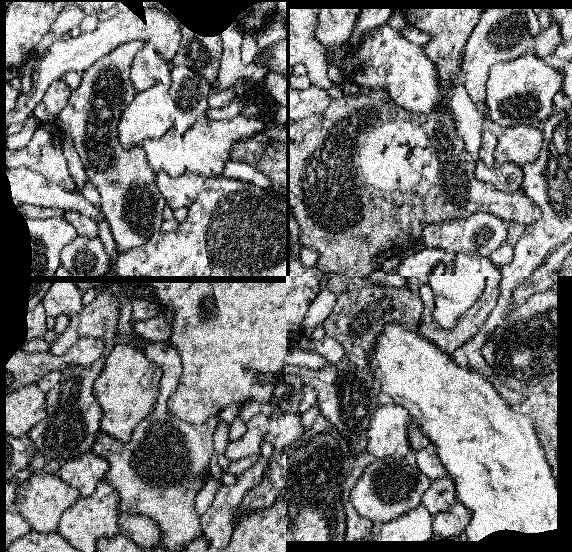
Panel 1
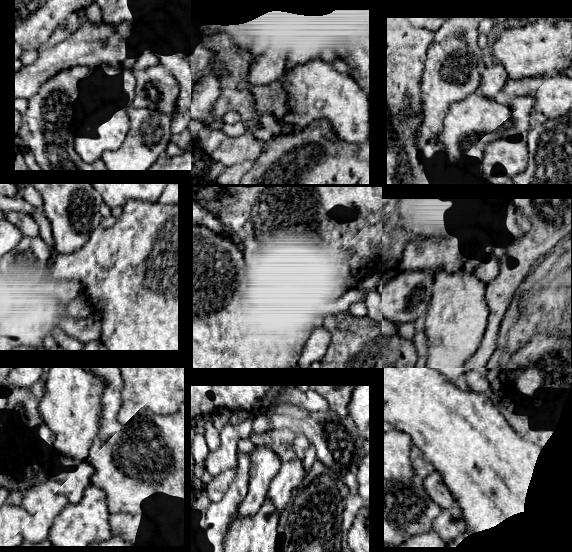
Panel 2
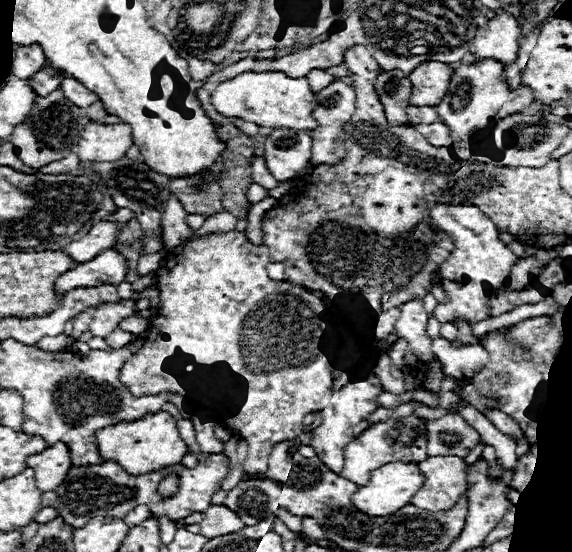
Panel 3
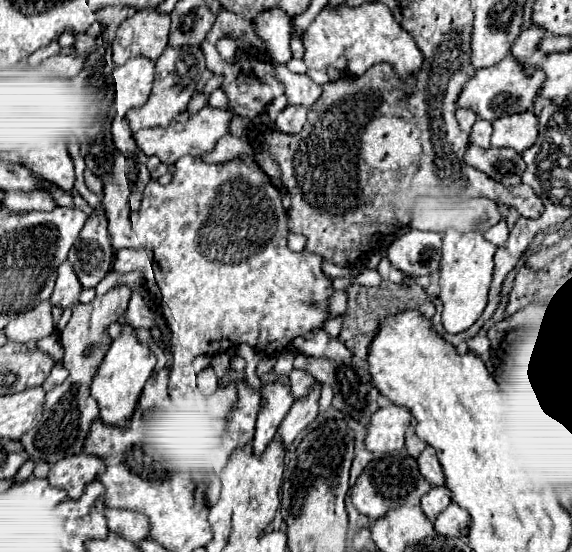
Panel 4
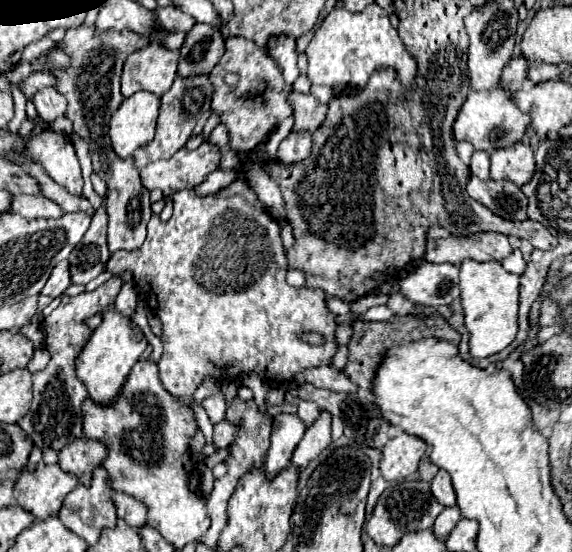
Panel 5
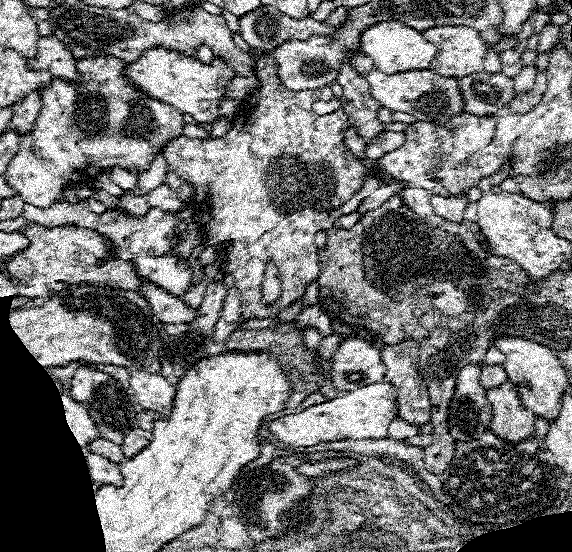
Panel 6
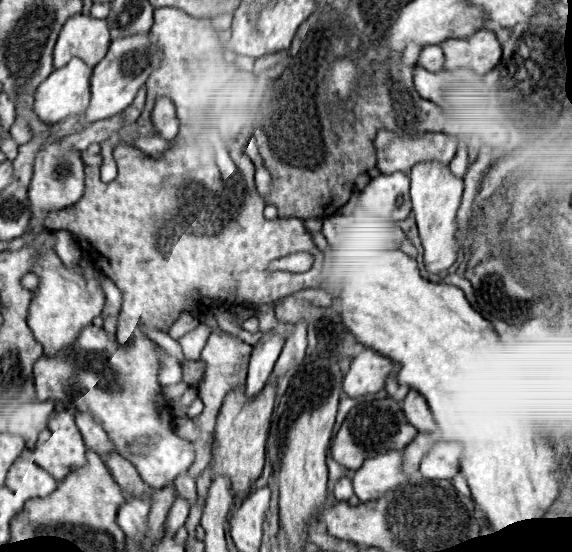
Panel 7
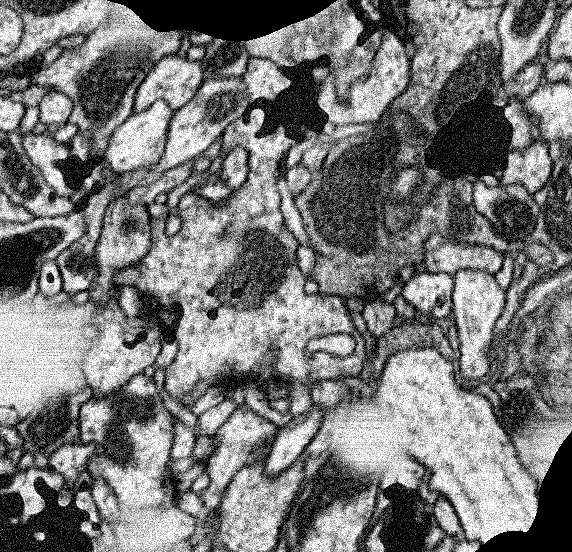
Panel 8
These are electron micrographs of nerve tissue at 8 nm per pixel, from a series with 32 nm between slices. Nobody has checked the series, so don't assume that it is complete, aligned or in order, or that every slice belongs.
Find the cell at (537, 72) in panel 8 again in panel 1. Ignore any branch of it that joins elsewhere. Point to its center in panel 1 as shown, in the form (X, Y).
(547, 41)

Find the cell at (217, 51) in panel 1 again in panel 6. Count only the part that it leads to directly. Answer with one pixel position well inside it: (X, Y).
(485, 95)

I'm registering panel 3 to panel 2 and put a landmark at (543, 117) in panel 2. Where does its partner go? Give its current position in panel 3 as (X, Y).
(474, 46)

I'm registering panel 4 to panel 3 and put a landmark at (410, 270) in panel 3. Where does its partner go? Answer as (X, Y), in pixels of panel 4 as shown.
(350, 103)

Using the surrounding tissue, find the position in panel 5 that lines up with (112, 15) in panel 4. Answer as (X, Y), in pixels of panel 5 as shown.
(118, 46)

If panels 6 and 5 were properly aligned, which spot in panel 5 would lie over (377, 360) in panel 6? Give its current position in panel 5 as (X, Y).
(435, 266)

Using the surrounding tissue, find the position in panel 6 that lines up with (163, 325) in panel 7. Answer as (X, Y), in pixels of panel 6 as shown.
(175, 167)

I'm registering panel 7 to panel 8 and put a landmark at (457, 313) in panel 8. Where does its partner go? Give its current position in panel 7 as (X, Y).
(416, 211)

